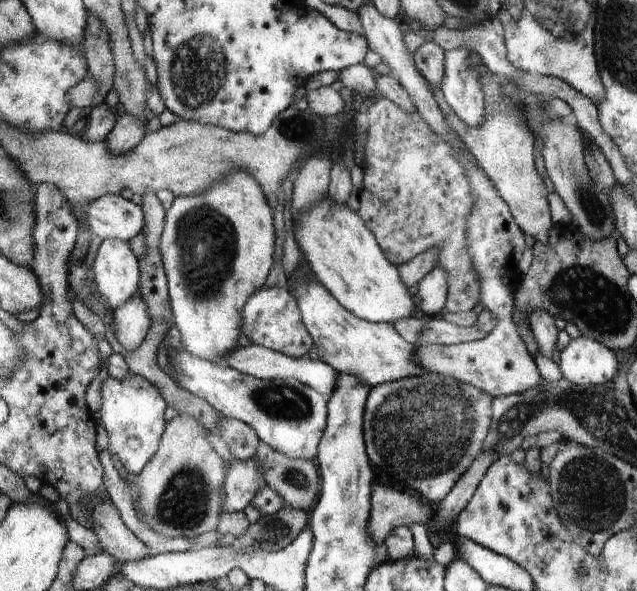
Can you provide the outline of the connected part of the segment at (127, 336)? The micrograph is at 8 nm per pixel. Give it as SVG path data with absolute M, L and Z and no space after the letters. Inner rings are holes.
M139 292L128 302L111 311L113 317L112 330L121 346L131 352L145 338L152 322L148 305Z

